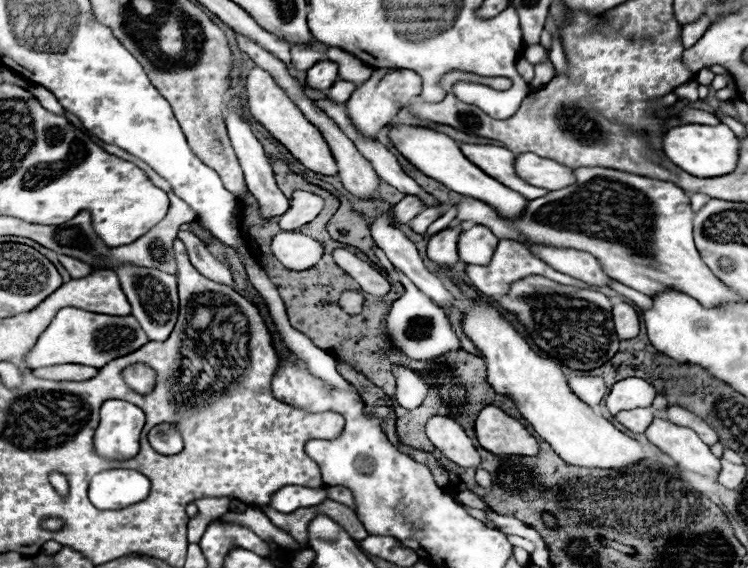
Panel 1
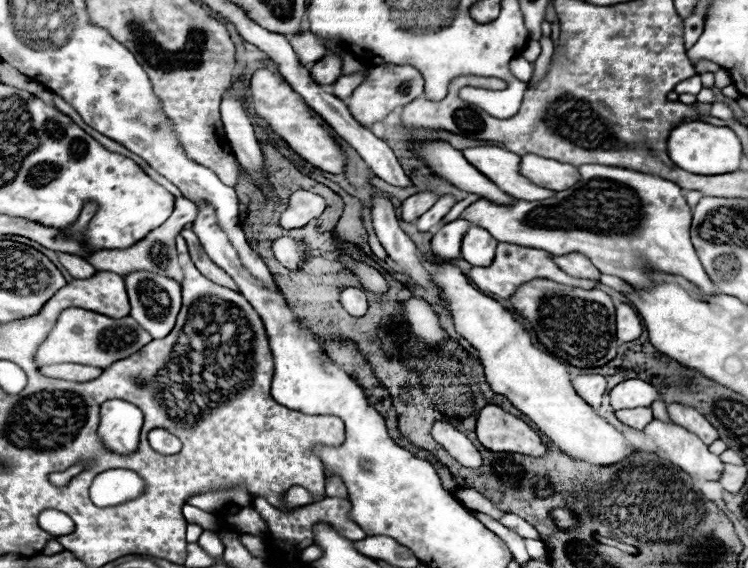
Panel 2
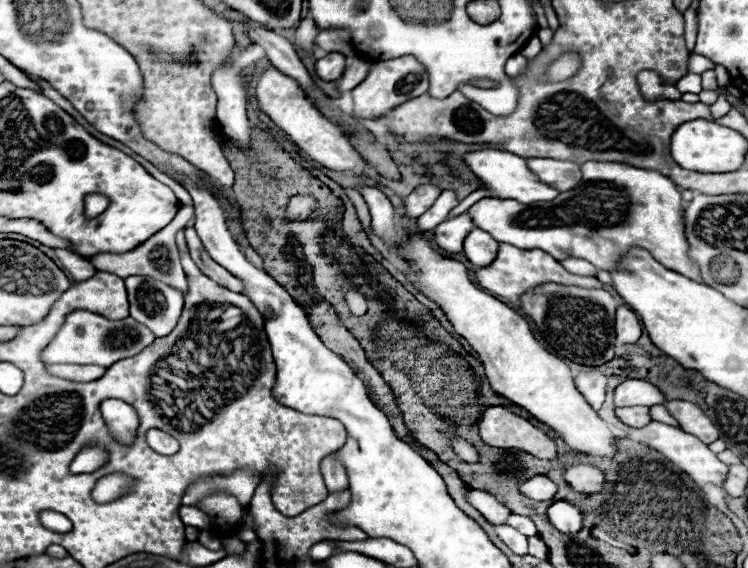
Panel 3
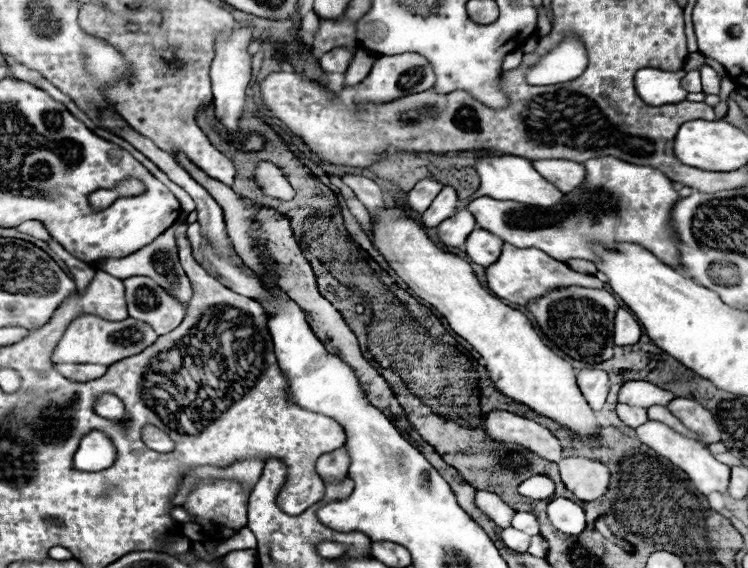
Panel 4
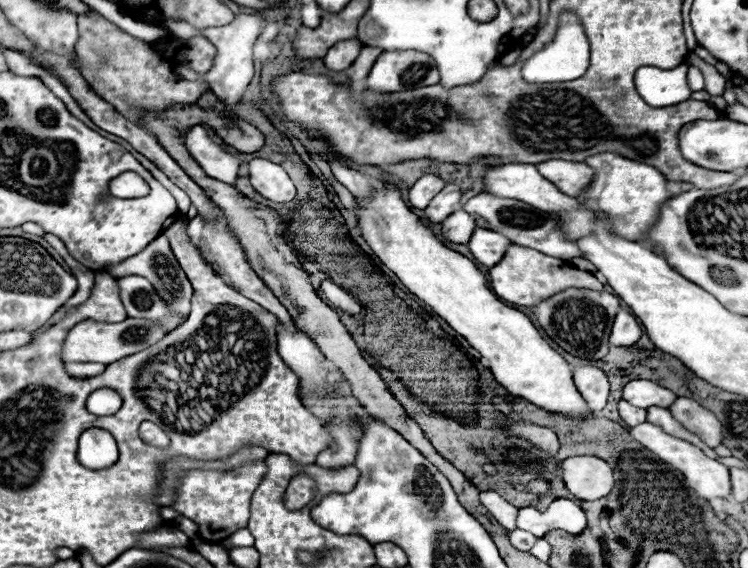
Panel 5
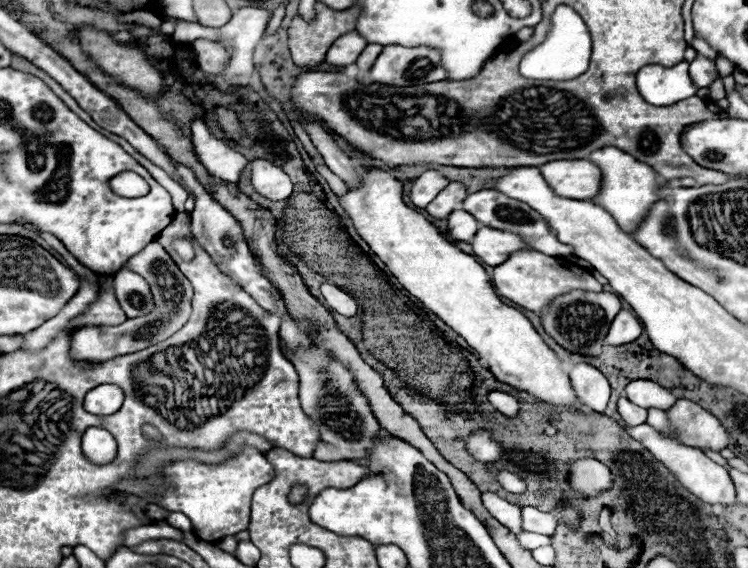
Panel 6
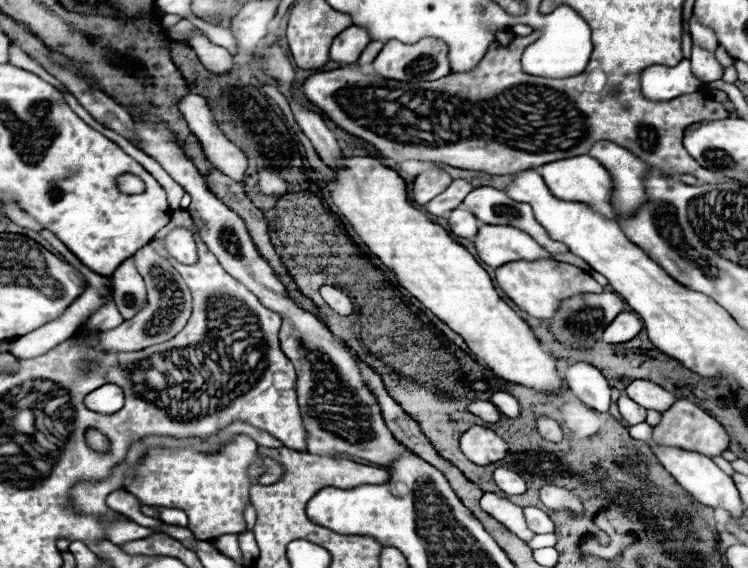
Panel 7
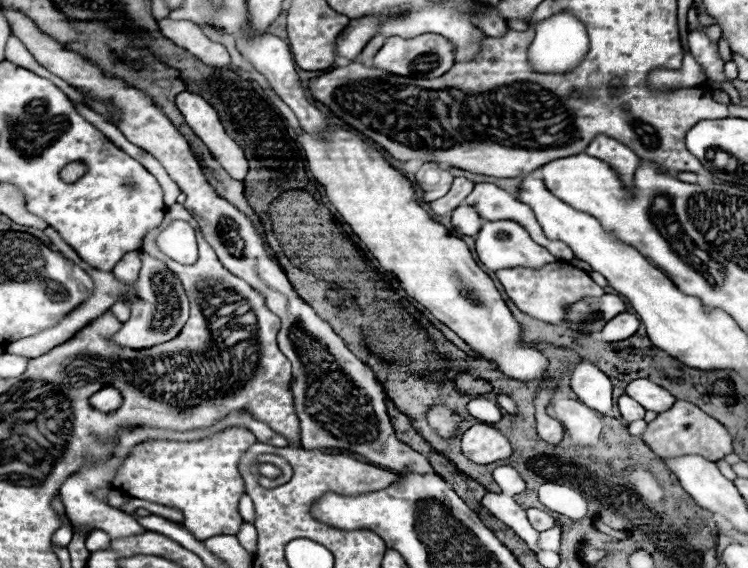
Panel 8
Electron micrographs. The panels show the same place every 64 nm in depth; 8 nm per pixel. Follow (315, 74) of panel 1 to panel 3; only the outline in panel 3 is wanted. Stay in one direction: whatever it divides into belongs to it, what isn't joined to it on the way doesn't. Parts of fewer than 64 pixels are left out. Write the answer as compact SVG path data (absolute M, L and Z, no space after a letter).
M330 52L322 60L316 62L316 74L328 82L340 78L344 68L346 68L346 56L340 52Z

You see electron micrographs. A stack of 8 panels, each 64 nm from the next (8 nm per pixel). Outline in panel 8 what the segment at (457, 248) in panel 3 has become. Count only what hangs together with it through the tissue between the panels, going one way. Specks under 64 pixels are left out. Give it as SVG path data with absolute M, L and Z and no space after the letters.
M462 204L452 212L452 226L458 234L476 236L482 228L482 218L480 218L480 214L476 212L474 206Z

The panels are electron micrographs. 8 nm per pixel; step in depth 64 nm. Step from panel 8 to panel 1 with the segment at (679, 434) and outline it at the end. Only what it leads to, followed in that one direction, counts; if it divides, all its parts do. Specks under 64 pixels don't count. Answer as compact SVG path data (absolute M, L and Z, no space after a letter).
M670 406L670 408L666 410L666 416L668 416L670 422L674 422L674 424L678 424L678 426L692 428L708 446L712 446L714 442L718 442L716 432L714 432L700 416L696 416L694 412L690 412L690 410L682 408L682 406Z

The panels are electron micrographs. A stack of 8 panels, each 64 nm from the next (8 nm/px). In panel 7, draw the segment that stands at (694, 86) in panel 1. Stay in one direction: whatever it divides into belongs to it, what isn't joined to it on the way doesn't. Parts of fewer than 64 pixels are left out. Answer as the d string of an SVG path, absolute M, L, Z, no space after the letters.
M692 44L692 72L706 84L706 82L714 82L722 78L722 64L716 60L714 52L700 48L698 44Z

